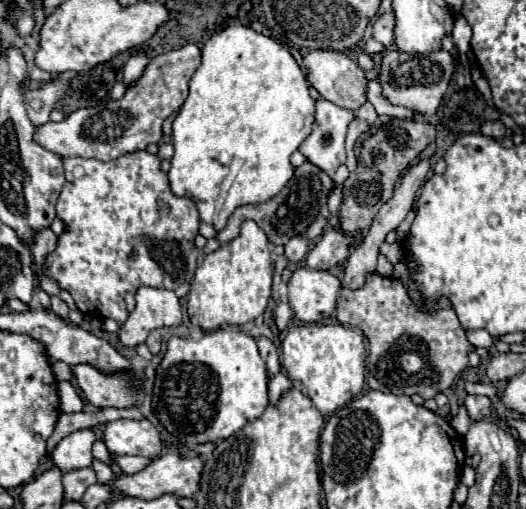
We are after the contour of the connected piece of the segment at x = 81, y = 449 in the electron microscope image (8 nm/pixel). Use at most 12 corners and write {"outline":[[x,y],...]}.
{"outline":[[93,430],[65,436],[49,454],[61,472],[89,468]]}

